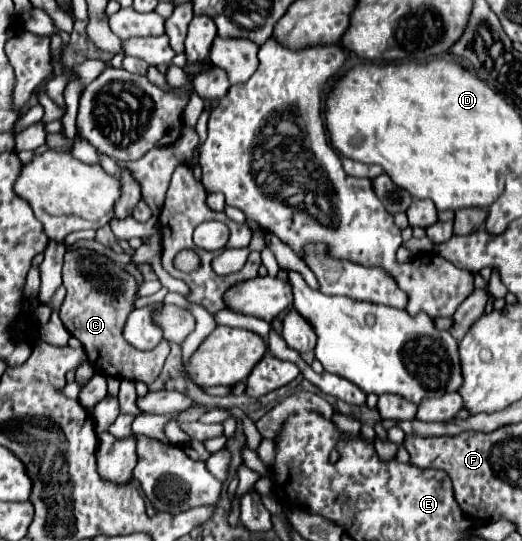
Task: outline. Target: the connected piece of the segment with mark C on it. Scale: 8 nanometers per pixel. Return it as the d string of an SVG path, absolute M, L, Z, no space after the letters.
M76 249L66 253L62 277L66 287L66 299L60 307L60 319L70 331L70 335L74 335L84 345L94 371L104 371L106 375L114 375L118 379L126 377L152 383L162 371L164 359L170 353L170 345L162 341L154 351L138 351L130 347L130 343L126 343L126 339L122 337L124 323L136 299L138 281L118 263L88 249Z

